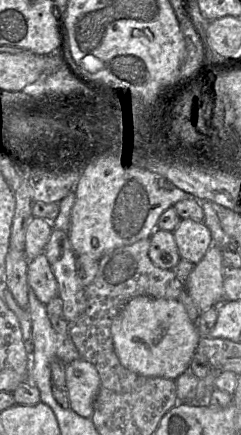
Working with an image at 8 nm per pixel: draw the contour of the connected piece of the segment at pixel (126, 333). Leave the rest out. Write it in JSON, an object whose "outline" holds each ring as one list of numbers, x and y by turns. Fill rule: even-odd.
{"outline":[[140,295,129,300,113,320,111,335,115,353,126,369,144,377,163,377,176,380,189,371,190,362,200,340,197,326,192,322,182,303,174,299]]}

